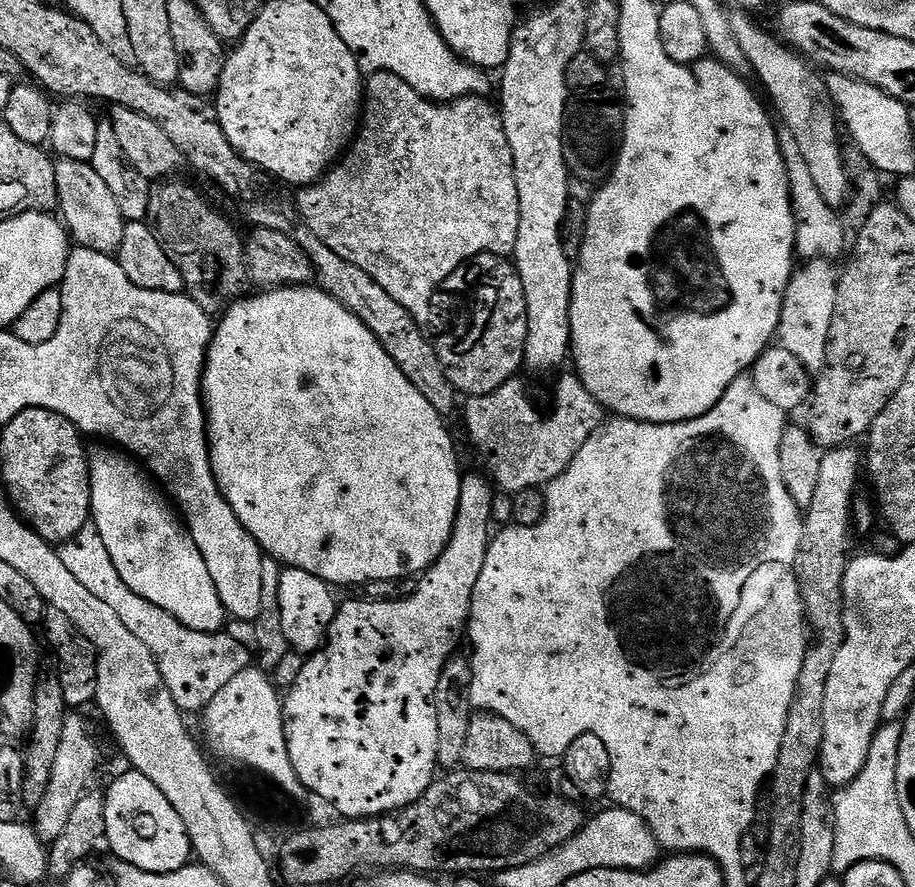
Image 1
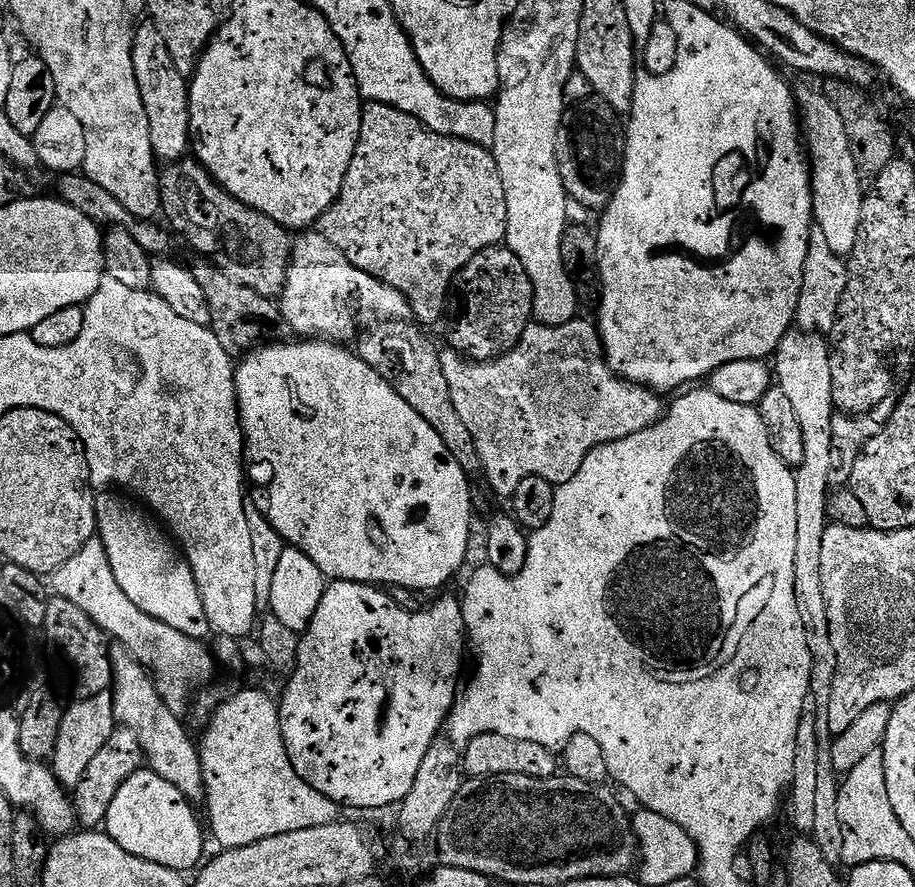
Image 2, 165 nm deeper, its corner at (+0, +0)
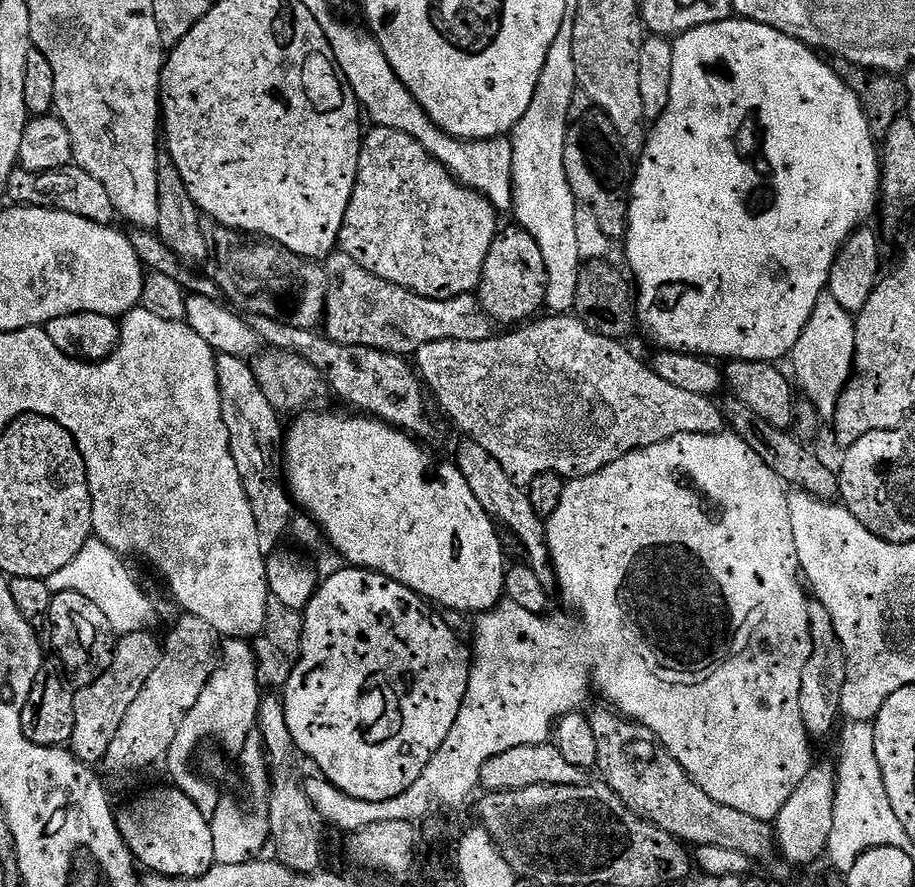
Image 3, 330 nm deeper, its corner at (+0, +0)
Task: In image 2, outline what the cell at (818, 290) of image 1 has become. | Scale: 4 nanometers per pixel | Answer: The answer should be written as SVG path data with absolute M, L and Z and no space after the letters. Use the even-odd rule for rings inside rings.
M793 330L787 332L782 338L780 345L776 347L774 353L774 380L782 391L788 397L794 406L794 415L798 418L798 423L802 425L802 442L806 446L806 458L801 468L795 469L796 489L798 490L798 539L794 550L794 594L798 602L798 614L802 618L802 626L806 630L806 642L810 646L812 654L812 691L811 699L816 700L816 729L818 730L818 791L816 801L814 802L814 830L810 834L810 839L816 843L818 850L822 850L826 862L833 866L839 865L843 861L843 830L839 821L839 794L841 787L841 777L834 770L834 758L832 757L832 742L834 739L834 725L830 722L828 707L830 706L830 696L834 694L834 678L838 674L838 654L834 650L832 641L832 631L828 621L828 599L822 588L822 538L826 538L826 530L829 526L827 514L827 504L830 495L830 489L833 487L830 482L830 458L832 451L830 445L834 439L834 426L832 419L838 415L838 409L834 402L834 386L832 385L832 358L828 344L823 335L818 332L805 332L803 330Z

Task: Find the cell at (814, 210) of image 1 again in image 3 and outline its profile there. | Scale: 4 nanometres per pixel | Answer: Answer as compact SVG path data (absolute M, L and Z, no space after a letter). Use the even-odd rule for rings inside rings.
M820 296L806 330L802 330L802 338L798 338L792 348L791 360L795 387L804 391L803 399L812 405L817 417L821 421L830 422L836 413L838 398L854 375L856 322L853 315L842 310L833 296Z

